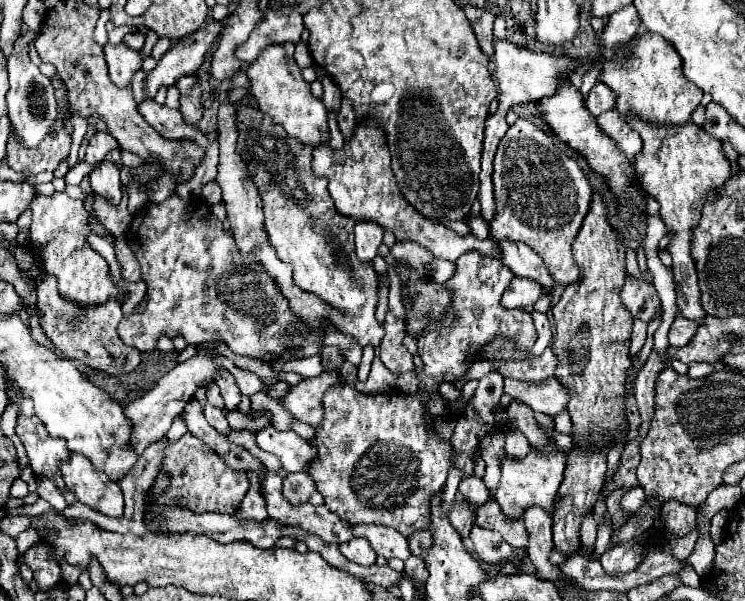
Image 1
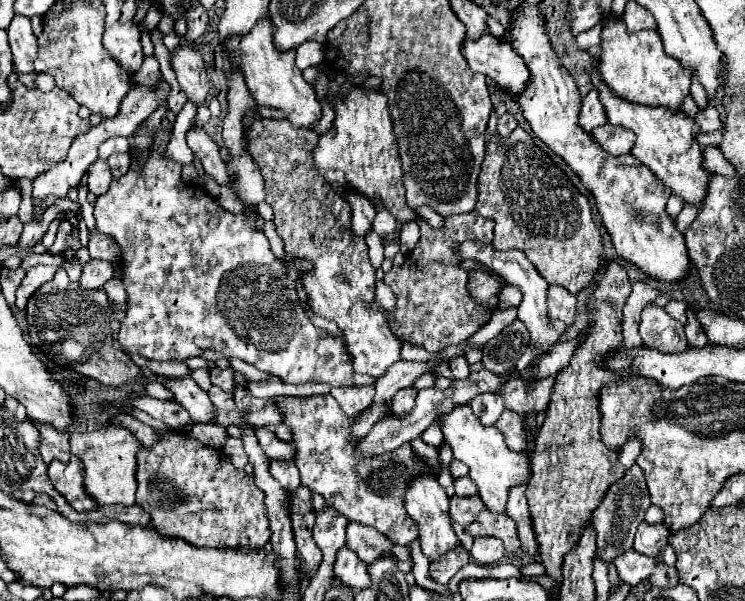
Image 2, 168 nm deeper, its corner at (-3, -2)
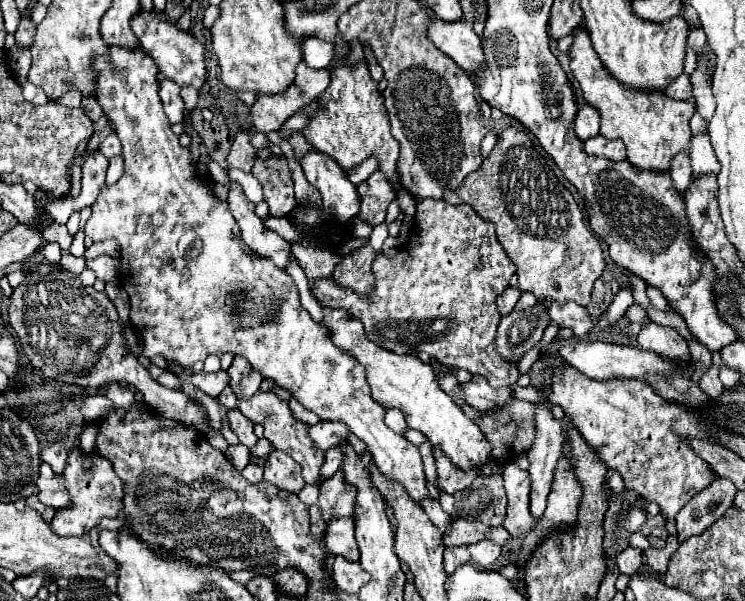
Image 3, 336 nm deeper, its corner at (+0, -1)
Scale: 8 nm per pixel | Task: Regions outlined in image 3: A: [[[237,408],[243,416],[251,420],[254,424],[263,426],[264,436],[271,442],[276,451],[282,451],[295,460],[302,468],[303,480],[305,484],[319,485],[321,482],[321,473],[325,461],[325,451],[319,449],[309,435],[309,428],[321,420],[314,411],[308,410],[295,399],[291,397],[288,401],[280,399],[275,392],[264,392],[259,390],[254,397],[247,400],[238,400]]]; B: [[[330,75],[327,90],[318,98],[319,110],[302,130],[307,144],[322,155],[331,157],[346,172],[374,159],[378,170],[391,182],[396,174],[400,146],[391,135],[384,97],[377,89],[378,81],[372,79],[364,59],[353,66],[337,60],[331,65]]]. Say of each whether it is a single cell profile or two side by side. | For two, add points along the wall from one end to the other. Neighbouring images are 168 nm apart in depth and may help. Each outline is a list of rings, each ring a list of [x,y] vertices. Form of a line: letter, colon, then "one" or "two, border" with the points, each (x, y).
A: two, border (288, 401), (287, 404), (290, 412), (296, 418), (311, 425)
B: one

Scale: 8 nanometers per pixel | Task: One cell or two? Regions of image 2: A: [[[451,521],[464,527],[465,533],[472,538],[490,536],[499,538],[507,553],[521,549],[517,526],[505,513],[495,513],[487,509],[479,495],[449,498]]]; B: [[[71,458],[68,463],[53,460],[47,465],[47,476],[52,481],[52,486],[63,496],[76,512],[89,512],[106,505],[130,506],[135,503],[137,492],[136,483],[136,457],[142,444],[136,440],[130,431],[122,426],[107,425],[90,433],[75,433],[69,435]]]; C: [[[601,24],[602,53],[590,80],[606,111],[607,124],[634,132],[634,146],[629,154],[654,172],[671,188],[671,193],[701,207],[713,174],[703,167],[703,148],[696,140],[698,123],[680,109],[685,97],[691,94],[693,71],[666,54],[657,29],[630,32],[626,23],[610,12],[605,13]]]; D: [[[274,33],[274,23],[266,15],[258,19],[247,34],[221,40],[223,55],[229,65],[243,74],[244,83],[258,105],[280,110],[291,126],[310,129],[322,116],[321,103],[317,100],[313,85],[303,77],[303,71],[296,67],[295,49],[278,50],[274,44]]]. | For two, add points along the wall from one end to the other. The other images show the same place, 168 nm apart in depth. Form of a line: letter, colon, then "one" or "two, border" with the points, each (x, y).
A: two, border (487, 509), (484, 509), (464, 527)
B: two, border (71, 455), (75, 455), (81, 461), (83, 465), (83, 489), (98, 506)
C: two, border (597, 69), (601, 79), (620, 97), (635, 103), (679, 109)
D: one

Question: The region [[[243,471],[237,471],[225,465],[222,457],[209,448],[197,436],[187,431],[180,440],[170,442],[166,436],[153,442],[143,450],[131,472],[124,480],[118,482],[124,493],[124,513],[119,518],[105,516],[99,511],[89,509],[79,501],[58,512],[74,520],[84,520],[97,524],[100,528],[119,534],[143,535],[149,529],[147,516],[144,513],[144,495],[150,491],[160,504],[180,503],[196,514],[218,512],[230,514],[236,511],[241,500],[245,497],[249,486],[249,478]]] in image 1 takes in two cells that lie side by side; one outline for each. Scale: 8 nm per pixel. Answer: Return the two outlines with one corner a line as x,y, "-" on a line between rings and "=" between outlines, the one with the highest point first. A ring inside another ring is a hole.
187,431
180,440
165,447
161,471
150,492
160,504
180,503
196,514
218,512
232,515
246,495
250,483
247,477
245,472
226,466
214,449
=
163,436
160,440
149,444
147,448
143,450
141,457
137,460
137,463
134,468
132,468
131,472
127,473
124,480
118,482
124,493
123,516
119,518
107,517
99,511
89,509
89,507
85,504
80,504
79,501
71,506
68,506
65,510
62,510
62,512
58,512
58,514
64,514
65,517
74,517
74,520
81,519
84,521
90,521
93,522
93,524
100,526
100,528
104,528
105,530
112,532
118,532
119,534
145,534
145,532
149,529
147,527
147,516
144,513
144,495
152,489
152,485
161,471
164,449
168,446
168,443
170,443
170,441
166,438
166,436

